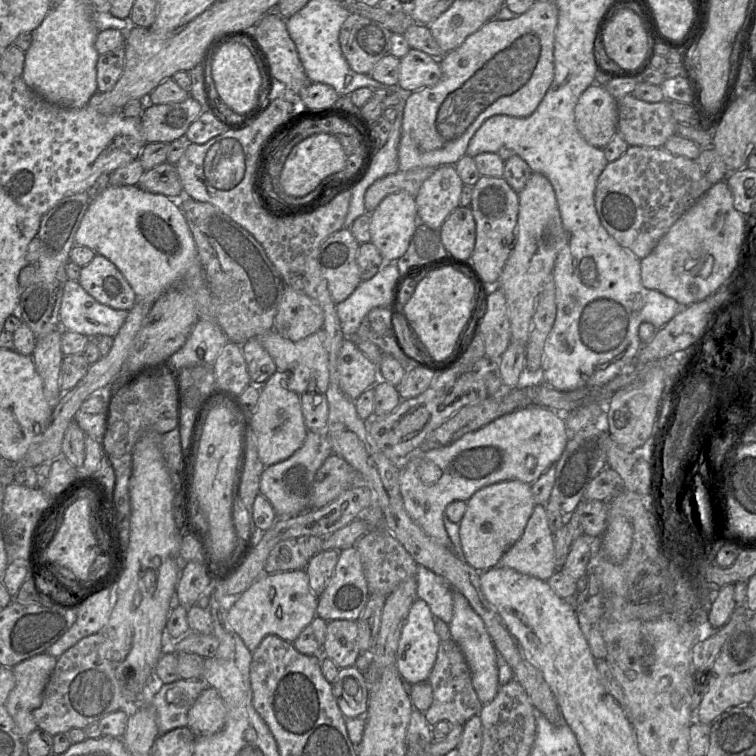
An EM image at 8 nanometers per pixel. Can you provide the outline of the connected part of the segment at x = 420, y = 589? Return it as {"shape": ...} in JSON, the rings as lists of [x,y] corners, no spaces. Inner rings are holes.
{"shape":[[[418,565],[417,598],[424,600],[435,618],[449,624],[453,617],[453,592],[451,584],[425,566]]]}

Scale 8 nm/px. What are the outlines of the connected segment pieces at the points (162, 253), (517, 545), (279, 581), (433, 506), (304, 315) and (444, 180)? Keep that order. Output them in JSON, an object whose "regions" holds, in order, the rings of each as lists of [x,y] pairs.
{"regions":[[[[110,185],[90,200],[76,232],[75,245],[87,246],[109,259],[130,284],[137,299],[146,303],[154,303],[199,264],[195,241],[179,202],[145,191],[138,185]]],[[[536,504],[520,538],[503,554],[498,566],[511,568],[525,575],[547,581],[558,569],[554,535],[548,525],[545,505]]],[[[305,570],[263,574],[240,594],[227,611],[227,622],[253,652],[267,635],[293,643],[301,631],[317,616],[318,597],[309,587]]],[[[530,405],[500,416],[490,423],[464,434],[453,443],[430,450],[418,450],[400,462],[399,485],[403,503],[409,517],[439,544],[450,547],[443,517],[446,506],[455,501],[467,500],[479,489],[508,480],[519,480],[529,485],[537,481],[563,454],[570,439],[565,415],[547,407]]],[[[285,286],[273,330],[297,342],[322,329],[324,313],[319,304],[304,293]]],[[[443,165],[421,185],[415,202],[418,222],[439,231],[446,218],[459,206],[462,183],[454,165]]]]}

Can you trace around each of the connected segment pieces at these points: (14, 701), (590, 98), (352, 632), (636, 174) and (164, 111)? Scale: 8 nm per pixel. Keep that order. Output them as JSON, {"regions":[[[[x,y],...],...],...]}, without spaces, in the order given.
{"regions":[[[[43,652],[11,668],[15,677],[15,686],[4,705],[23,741],[38,728],[33,712],[42,703],[44,689],[56,663],[57,658]]],[[[594,83],[579,97],[574,109],[576,127],[590,145],[604,148],[618,132],[617,100],[604,88]]],[[[328,621],[322,655],[330,658],[341,669],[353,666],[359,654],[357,621]]],[[[629,146],[621,157],[608,162],[598,177],[595,207],[606,231],[621,246],[631,250],[639,259],[643,259],[650,254],[674,222],[712,185],[695,160],[673,155],[663,147]]],[[[191,96],[178,103],[147,103],[140,117],[146,143],[171,143],[185,136],[189,126],[204,110]]]]}

